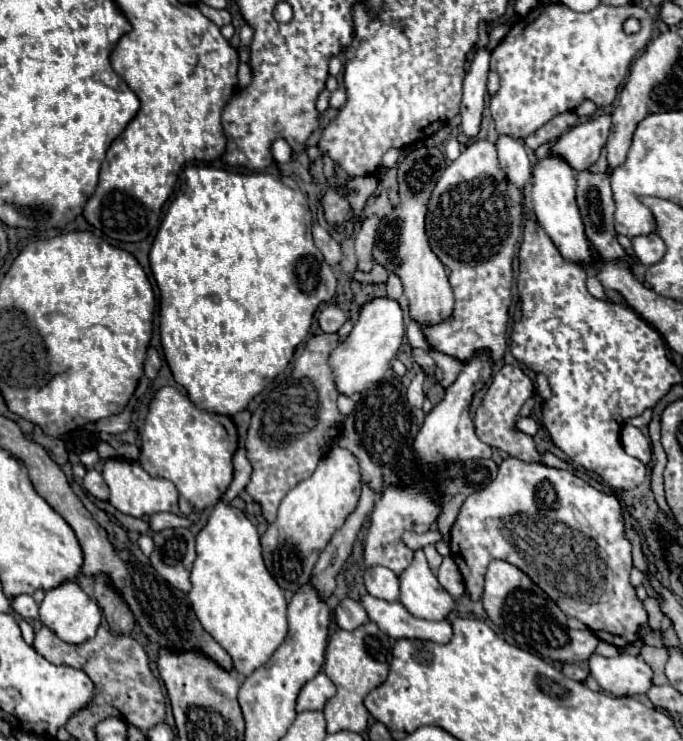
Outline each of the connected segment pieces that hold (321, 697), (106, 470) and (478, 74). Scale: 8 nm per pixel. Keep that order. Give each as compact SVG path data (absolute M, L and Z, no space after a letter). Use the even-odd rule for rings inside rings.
M319 672L313 680L305 682L299 696L297 696L297 712L303 710L323 710L325 702L335 696L333 682L325 676L325 672Z
M109 458L103 464L103 478L111 490L109 504L115 506L119 512L135 516L135 518L147 518L157 512L173 512L179 514L179 492L175 484L167 478L155 478L149 472L141 468L139 462L123 460L123 458Z
M477 50L471 70L463 80L463 98L461 98L461 132L467 138L475 138L481 126L481 114L485 108L487 92L487 72L489 72L489 52Z

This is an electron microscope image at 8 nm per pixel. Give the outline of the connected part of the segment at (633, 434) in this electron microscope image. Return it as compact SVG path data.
M627 424L623 428L623 432L621 432L621 444L623 444L623 448L625 448L627 454L635 456L643 464L651 462L651 444L649 444L647 436L639 428Z

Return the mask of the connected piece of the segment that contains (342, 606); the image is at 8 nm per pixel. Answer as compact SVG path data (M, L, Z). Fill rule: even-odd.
M345 598L335 608L335 620L337 620L339 628L343 628L343 630L355 630L363 622L367 622L369 618L367 618L367 612L363 610L363 606L359 606L357 600Z

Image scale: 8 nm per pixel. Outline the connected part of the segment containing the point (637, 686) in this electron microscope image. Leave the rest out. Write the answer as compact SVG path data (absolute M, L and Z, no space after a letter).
M591 654L587 662L589 672L597 684L613 696L645 694L651 688L653 670L639 656L617 654L613 658L605 658Z

